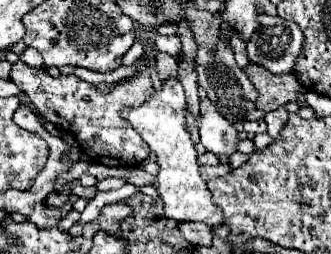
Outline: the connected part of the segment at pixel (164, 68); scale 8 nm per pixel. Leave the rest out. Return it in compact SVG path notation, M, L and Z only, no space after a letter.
M158 54L156 56L156 66L158 66L158 74L160 78L178 78L176 76L176 68L178 68L178 58L172 58L170 54Z

